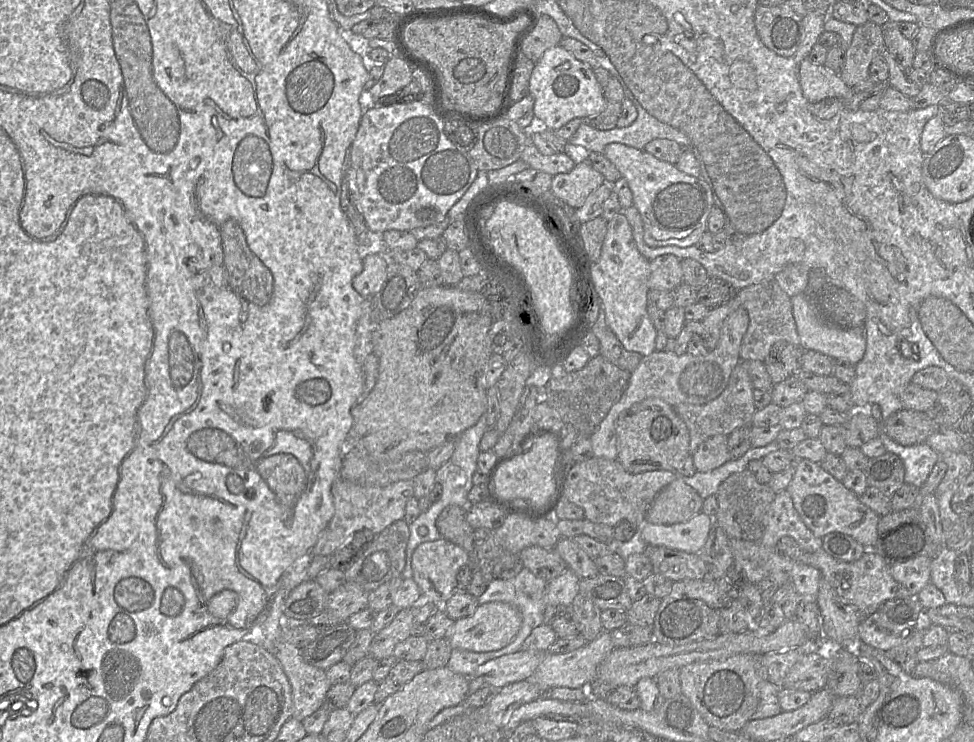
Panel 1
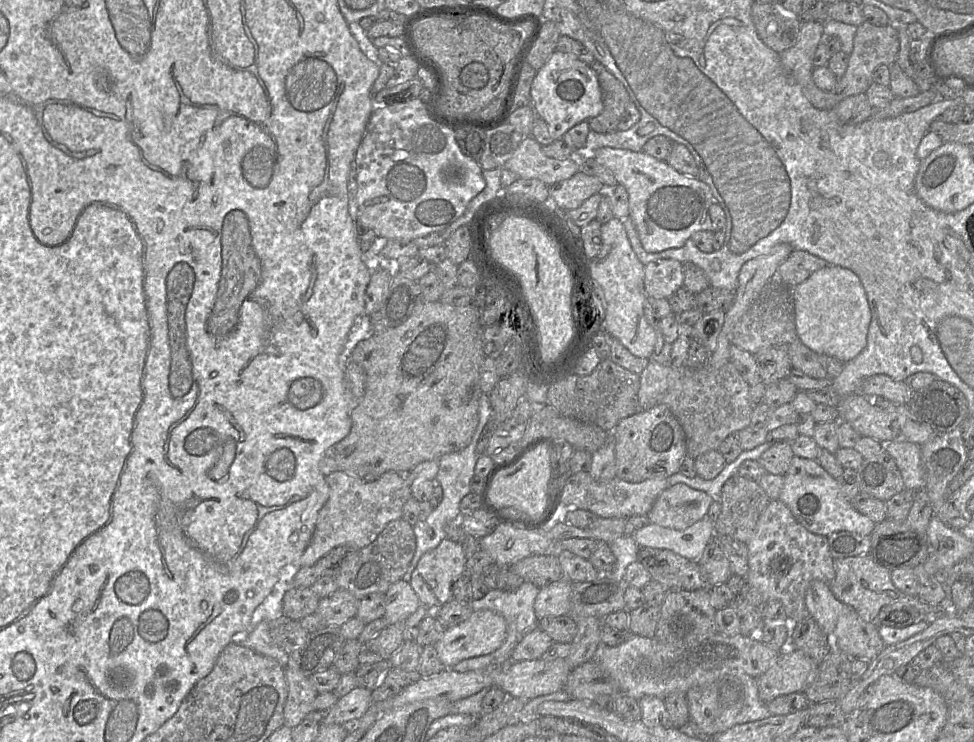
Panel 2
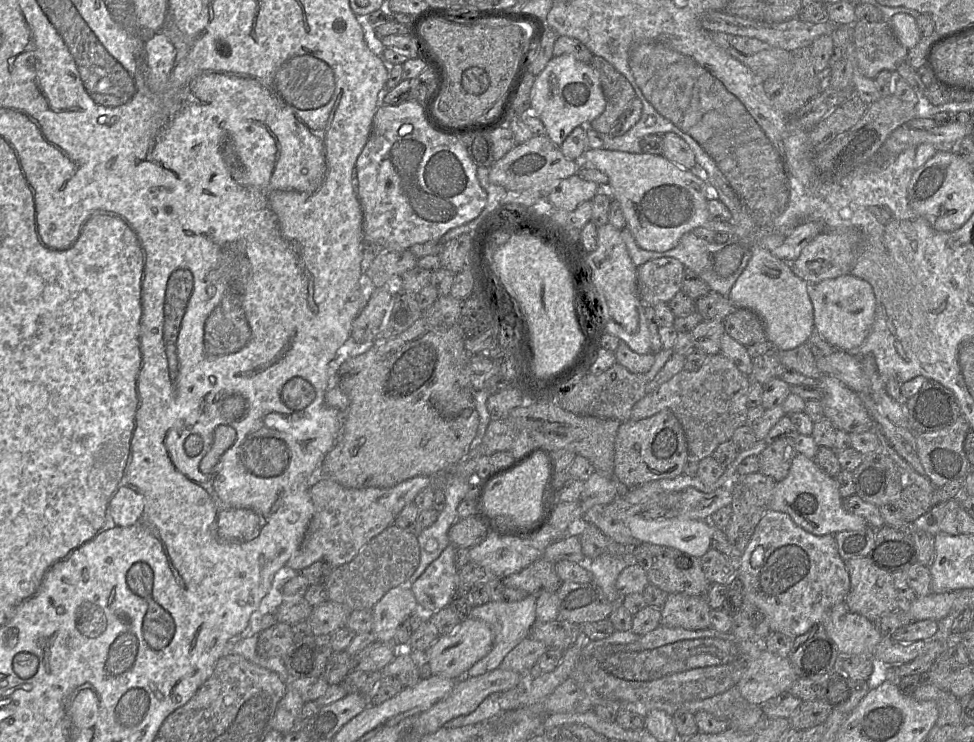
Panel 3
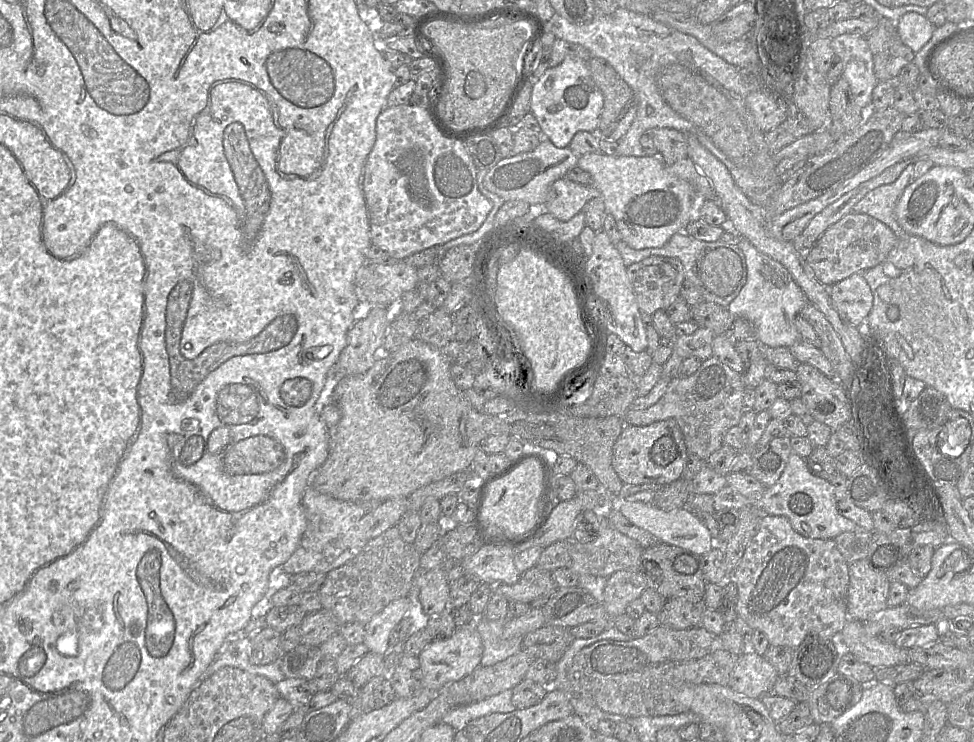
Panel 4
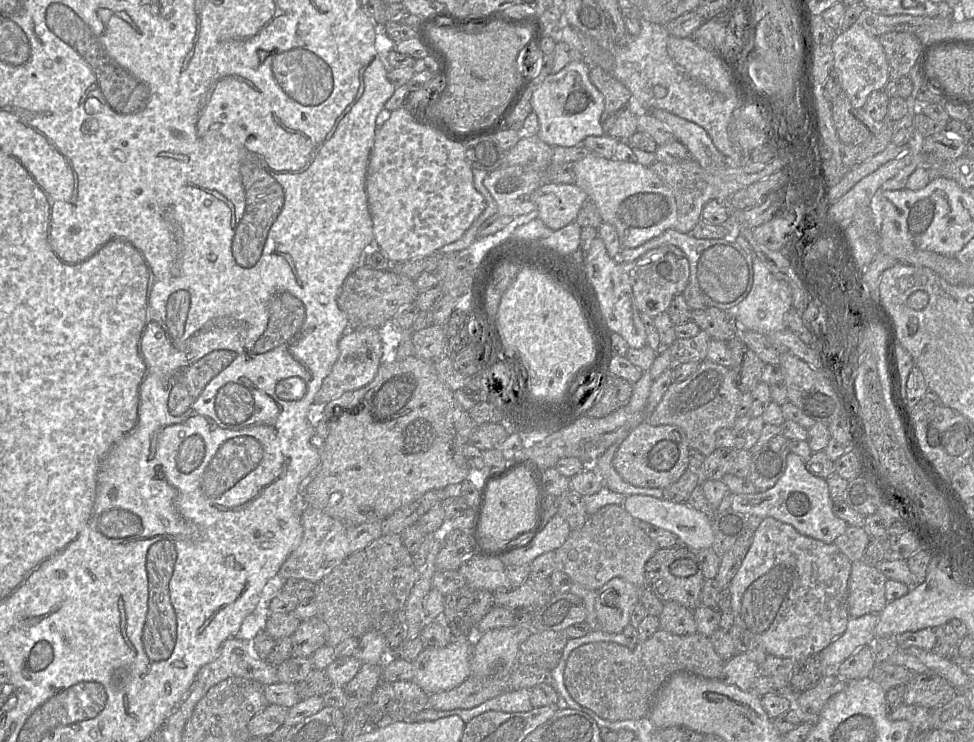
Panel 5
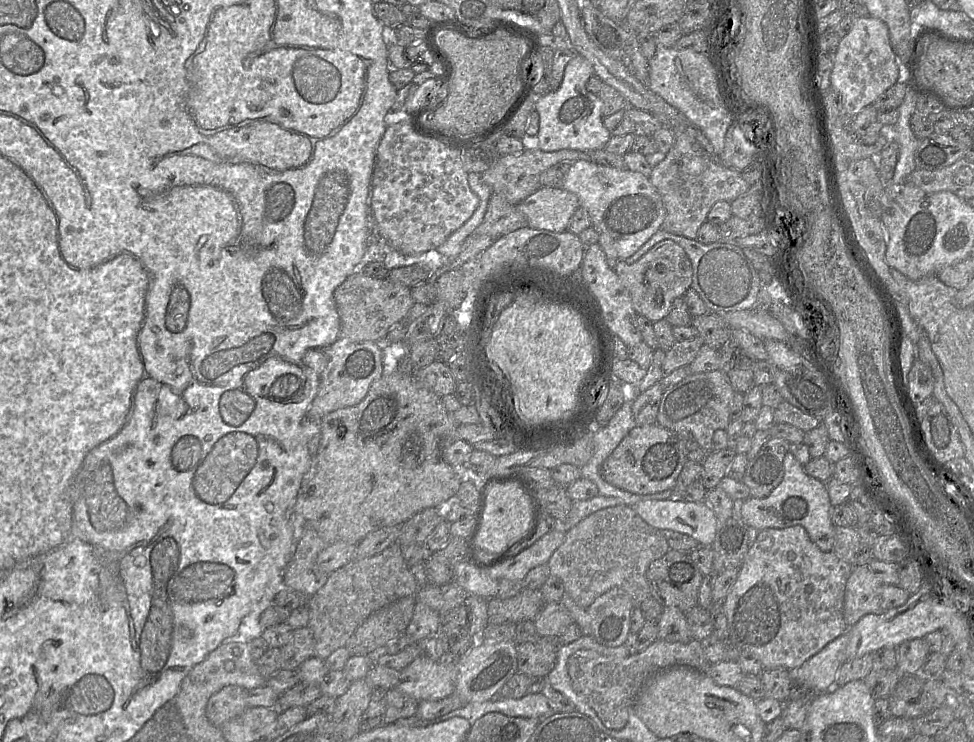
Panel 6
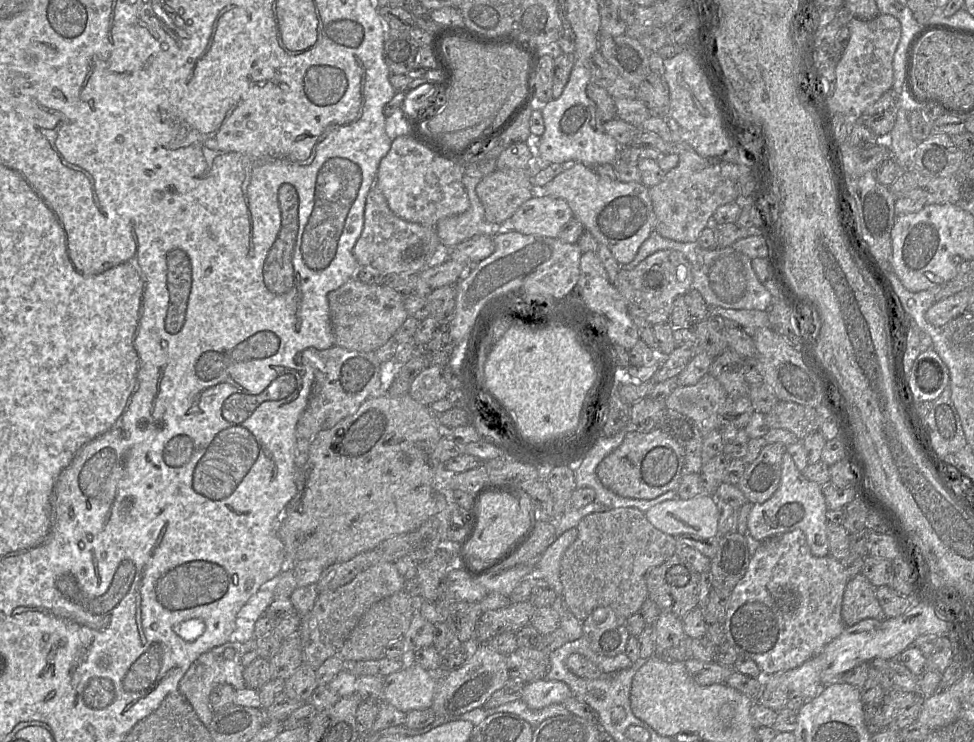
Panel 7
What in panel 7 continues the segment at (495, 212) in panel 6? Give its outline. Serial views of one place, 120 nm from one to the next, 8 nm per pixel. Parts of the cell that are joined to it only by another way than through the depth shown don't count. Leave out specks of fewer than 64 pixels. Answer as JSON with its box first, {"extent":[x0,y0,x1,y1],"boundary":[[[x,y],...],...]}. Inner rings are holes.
{"extent":[449,234,495,266],"boundary":[[[479,234],[449,249],[449,259],[474,266],[495,250],[493,234]]]}

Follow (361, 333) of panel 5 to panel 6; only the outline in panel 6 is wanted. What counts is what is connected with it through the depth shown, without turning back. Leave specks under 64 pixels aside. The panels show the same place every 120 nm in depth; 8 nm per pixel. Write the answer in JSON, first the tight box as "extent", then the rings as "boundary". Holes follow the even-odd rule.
{"extent":[304,337,382,422],"boundary":[[[339,337],[326,348],[315,349],[309,350],[304,358],[304,363],[320,375],[318,392],[309,406],[306,419],[320,422],[328,413],[355,406],[364,399],[370,385],[382,377],[382,350],[380,342],[353,342],[345,337]]]}

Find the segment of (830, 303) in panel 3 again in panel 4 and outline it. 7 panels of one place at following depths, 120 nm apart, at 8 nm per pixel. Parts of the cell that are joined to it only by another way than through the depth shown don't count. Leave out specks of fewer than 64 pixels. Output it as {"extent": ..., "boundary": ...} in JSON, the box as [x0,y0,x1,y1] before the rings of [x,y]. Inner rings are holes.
{"extent":[829,273,873,327],"boundary":[[[861,273],[830,286],[829,295],[838,312],[855,327],[862,324],[873,306],[872,291]]]}

